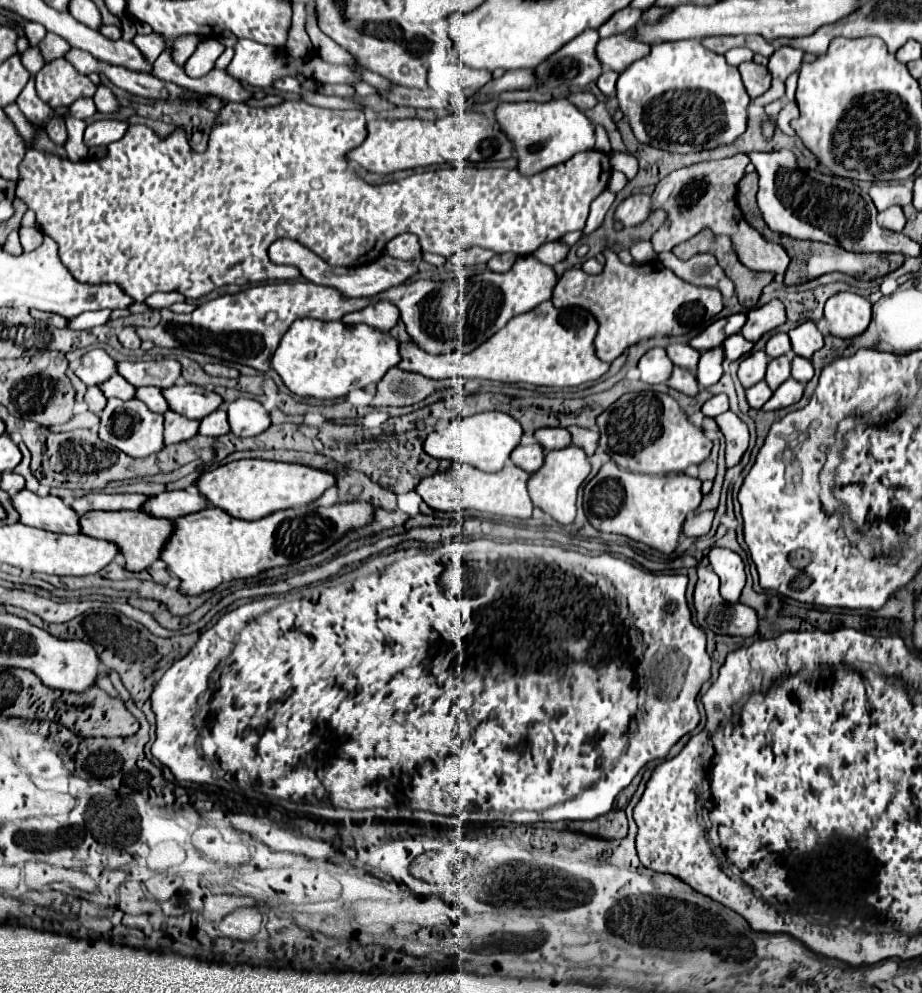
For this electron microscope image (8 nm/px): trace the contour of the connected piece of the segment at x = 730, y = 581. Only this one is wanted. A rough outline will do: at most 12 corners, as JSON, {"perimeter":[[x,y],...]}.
{"perimeter":[[711,548],[711,568],[721,580],[721,596],[737,602],[745,586],[739,554]]}

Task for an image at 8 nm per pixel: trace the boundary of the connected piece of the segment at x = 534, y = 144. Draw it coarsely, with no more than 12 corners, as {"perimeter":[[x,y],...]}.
{"perimeter":[[569,100],[495,110],[525,176],[595,146]]}

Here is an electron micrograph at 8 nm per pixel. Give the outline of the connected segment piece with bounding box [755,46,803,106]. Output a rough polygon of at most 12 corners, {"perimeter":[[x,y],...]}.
{"perimeter":[[777,48],[769,58],[773,84],[755,104],[783,98],[785,80],[799,70],[803,50]]}

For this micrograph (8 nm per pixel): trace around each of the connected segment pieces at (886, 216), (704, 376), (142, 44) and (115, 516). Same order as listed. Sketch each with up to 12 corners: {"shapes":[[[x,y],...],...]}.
{"shapes":[[[899,206],[877,214],[877,224],[885,230],[901,232],[905,216]],[[723,348],[701,354],[697,380],[701,388],[719,382]],[[135,34],[131,40],[153,64],[163,52],[159,34]],[[85,512],[81,534],[113,542],[125,570],[159,560],[171,520],[137,512]]]}

